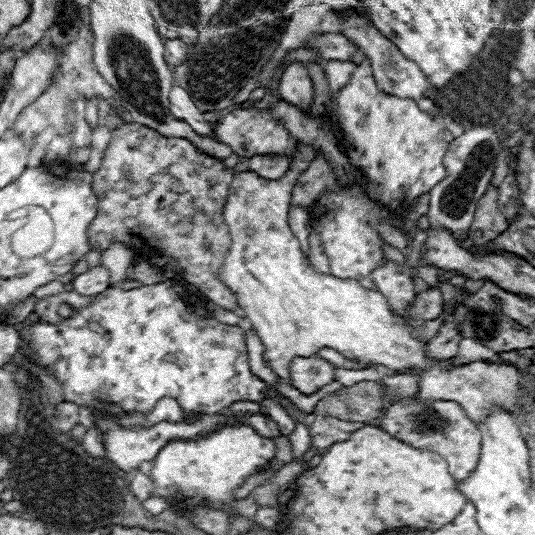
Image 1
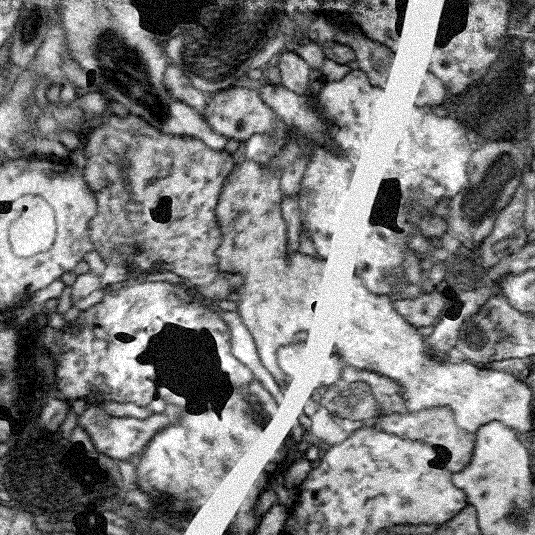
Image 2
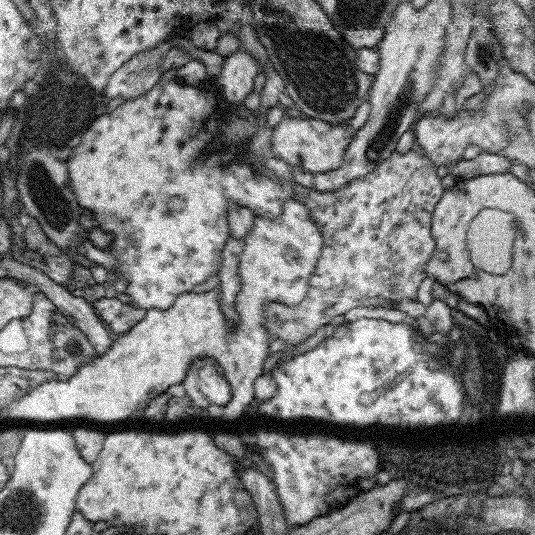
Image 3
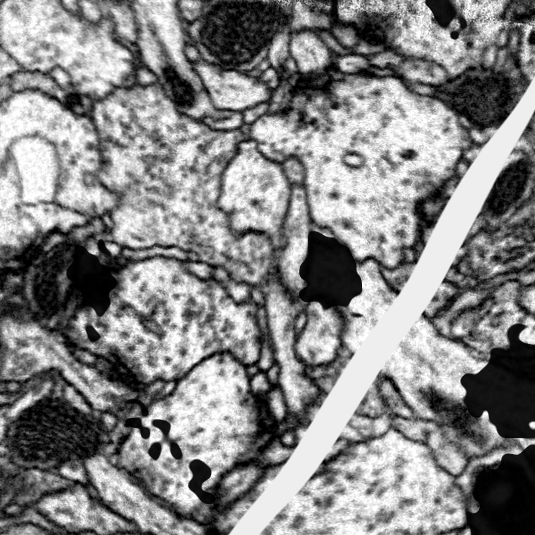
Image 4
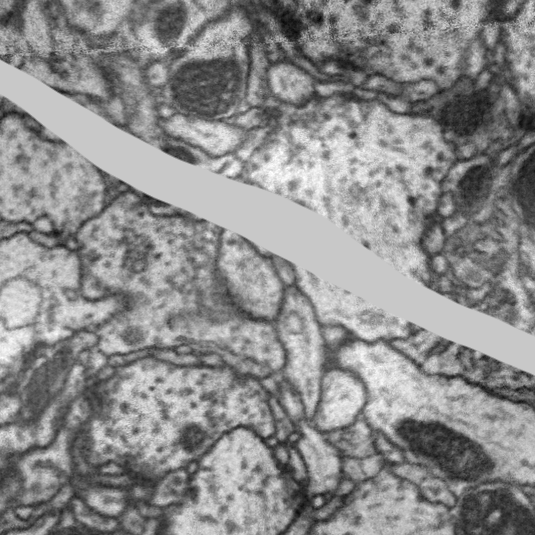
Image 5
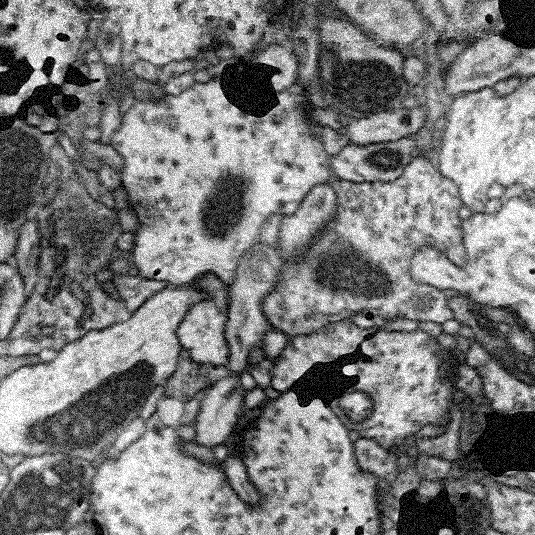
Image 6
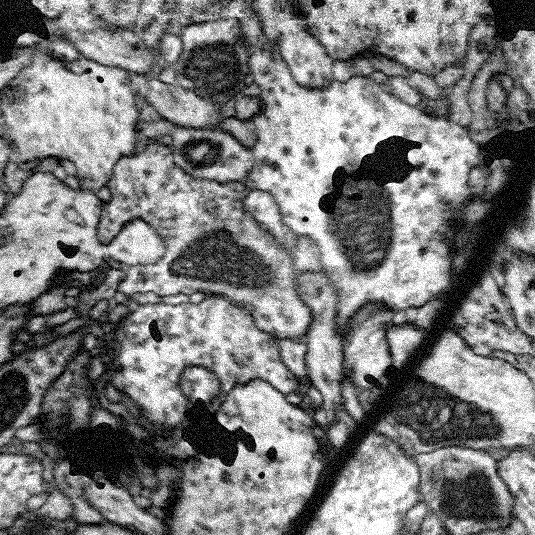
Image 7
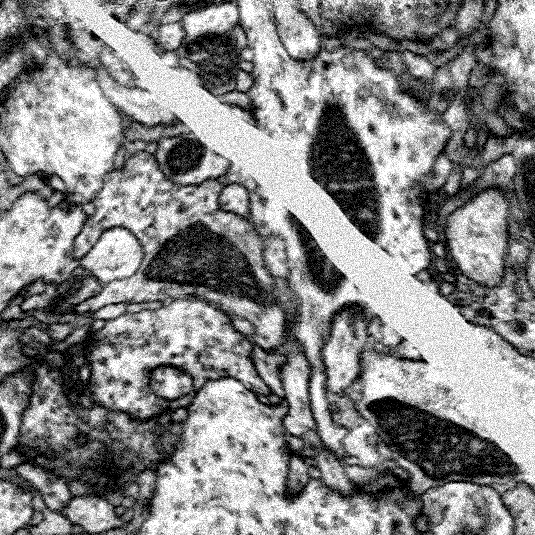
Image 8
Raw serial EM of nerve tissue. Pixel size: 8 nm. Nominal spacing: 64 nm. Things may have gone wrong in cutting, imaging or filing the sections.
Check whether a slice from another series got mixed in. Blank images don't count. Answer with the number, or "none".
none

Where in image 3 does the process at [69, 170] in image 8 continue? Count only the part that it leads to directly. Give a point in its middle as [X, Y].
[444, 142]

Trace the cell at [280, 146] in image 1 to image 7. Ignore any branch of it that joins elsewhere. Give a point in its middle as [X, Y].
[175, 105]

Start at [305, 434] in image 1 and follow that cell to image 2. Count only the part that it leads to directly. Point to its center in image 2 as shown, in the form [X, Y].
[244, 348]

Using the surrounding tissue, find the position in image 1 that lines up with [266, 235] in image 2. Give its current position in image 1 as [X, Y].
[277, 252]

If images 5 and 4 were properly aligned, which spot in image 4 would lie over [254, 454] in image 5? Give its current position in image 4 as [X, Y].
[234, 380]

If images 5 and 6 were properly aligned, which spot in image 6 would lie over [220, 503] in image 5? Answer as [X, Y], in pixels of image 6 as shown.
[324, 469]

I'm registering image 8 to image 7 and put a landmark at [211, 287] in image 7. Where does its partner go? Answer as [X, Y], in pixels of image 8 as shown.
[184, 289]

